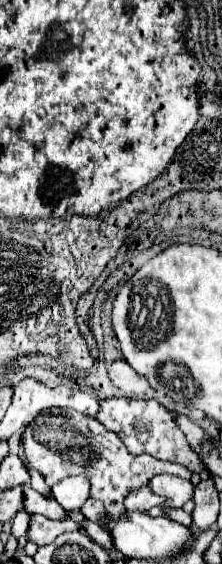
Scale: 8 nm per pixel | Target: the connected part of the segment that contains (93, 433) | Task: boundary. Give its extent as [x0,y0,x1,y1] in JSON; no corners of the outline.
[22,407,190,517]

